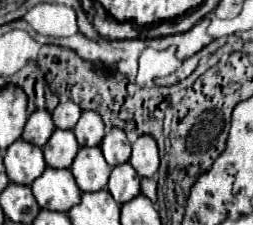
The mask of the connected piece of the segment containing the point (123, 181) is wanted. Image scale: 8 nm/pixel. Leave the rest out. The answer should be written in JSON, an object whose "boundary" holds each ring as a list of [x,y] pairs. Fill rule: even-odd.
{"boundary":[[[131,163],[115,165],[111,171],[111,177],[109,177],[109,191],[117,203],[127,203],[127,201],[131,201],[131,197],[137,197],[141,193],[139,181],[141,181],[141,177],[131,167]]]}

